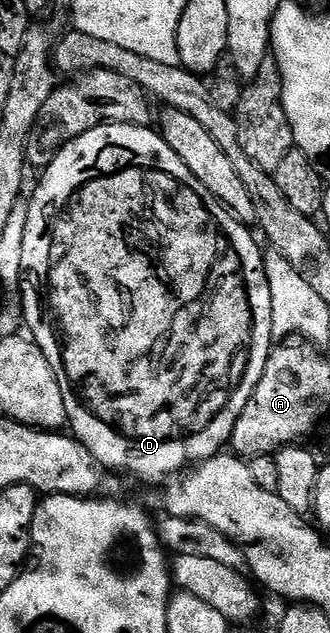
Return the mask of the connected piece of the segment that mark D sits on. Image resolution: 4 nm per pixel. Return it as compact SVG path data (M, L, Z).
M111 123L99 125L97 129L86 131L74 138L70 143L62 146L56 158L44 168L39 177L40 182L37 183L36 190L32 193L32 199L30 198L27 202L28 218L26 219L26 233L22 248L22 280L18 285L19 291L21 290L20 301L24 304L22 321L25 326L28 324L29 331L27 330L27 332L30 334L31 340L35 341L36 346L42 351L42 355L46 355L46 359L50 359L50 367L54 367L54 375L58 375L58 387L62 387L62 399L66 399L68 425L76 440L82 442L96 456L97 461L104 466L105 470L121 469L124 473L133 473L140 481L160 481L163 477L168 476L168 478L171 478L173 475L179 474L197 463L204 463L209 458L217 456L223 450L220 448L223 445L225 448L231 442L232 435L236 432L238 419L242 415L246 403L250 403L250 399L254 395L254 391L264 374L268 357L274 348L270 283L266 279L266 271L264 270L264 253L262 248L260 249L259 243L252 238L253 230L232 216L217 197L210 195L210 191L206 191L206 187L202 187L202 183L198 183L198 179L194 179L194 174L190 171L190 167L186 167L186 163L182 163L182 159L178 159L178 155L174 155L171 147L165 143L159 132L152 127L114 125Z

